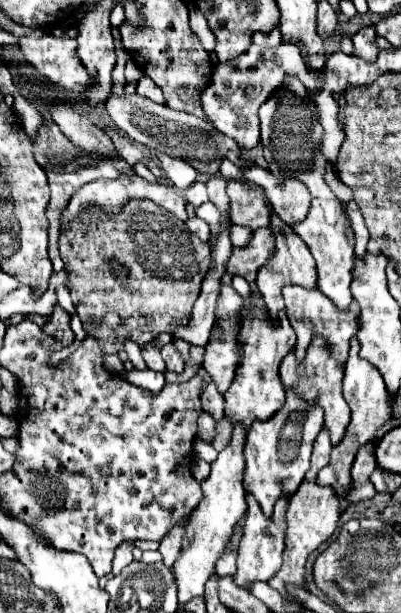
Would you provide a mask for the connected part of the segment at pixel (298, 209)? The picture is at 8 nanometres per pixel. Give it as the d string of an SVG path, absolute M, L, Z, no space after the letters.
M251 165L245 171L245 179L265 189L275 213L287 225L295 225L307 217L307 211L311 207L311 195L301 181L275 177L259 165Z

